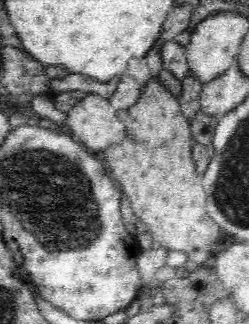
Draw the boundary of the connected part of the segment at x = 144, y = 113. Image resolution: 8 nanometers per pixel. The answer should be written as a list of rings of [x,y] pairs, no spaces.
[[[157,78],[142,84],[142,93],[134,107],[117,110],[117,116],[126,126],[126,136],[122,144],[111,146],[101,152],[106,159],[106,168],[112,180],[122,185],[121,191],[128,197],[130,207],[137,219],[146,225],[146,231],[138,233],[137,242],[142,251],[154,246],[168,251],[184,251],[192,263],[203,266],[210,259],[210,247],[220,235],[220,226],[216,225],[206,210],[205,189],[200,183],[200,175],[192,163],[191,124],[182,115],[179,99],[165,88]]]

